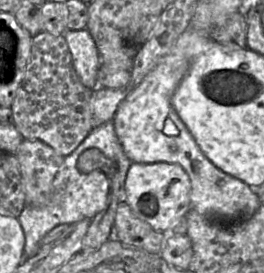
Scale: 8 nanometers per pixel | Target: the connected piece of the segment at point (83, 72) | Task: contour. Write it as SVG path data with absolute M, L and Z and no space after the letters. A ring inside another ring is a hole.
M67 30L64 33L72 56L73 67L82 83L89 89L96 89L101 67L100 54L89 30Z

